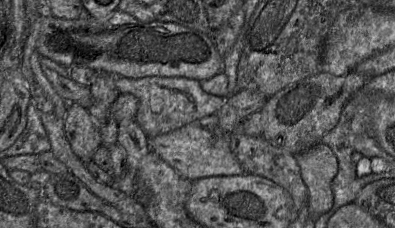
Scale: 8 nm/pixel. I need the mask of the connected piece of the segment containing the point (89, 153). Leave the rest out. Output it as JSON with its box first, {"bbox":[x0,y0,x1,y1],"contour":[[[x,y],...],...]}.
{"bbox":[64,103,102,164],"contour":[[[76,103],[68,104],[64,127],[73,152],[85,164],[92,161],[102,140],[99,127],[88,109]]]}

